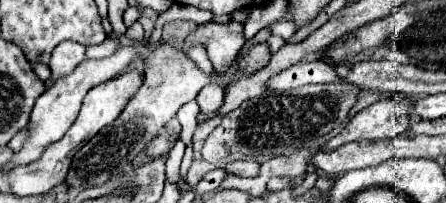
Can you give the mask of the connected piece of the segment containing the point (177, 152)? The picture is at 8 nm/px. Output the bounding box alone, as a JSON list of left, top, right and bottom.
[166,142,184,186]

